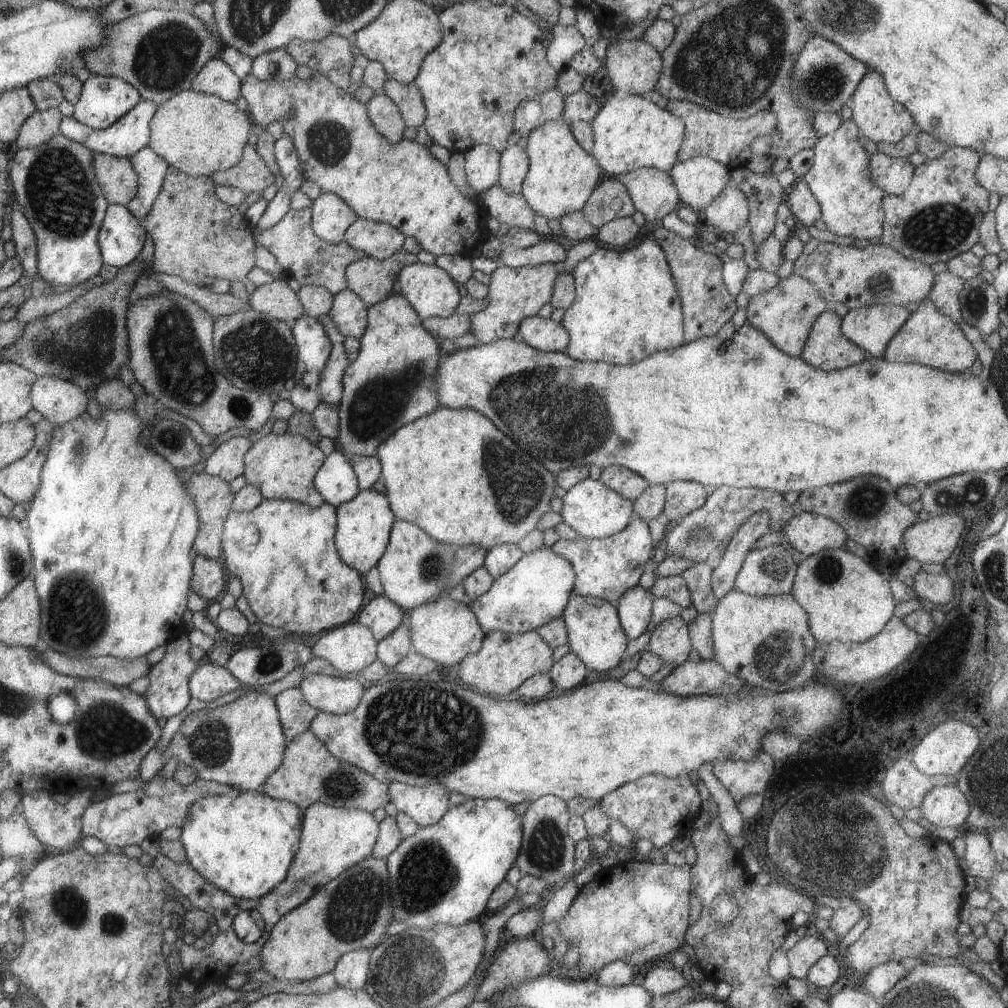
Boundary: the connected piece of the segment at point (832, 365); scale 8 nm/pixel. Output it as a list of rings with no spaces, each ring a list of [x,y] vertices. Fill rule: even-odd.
[[[832,309],[822,312],[811,325],[800,357],[822,371],[839,370],[858,362],[866,352],[843,336],[840,318]]]

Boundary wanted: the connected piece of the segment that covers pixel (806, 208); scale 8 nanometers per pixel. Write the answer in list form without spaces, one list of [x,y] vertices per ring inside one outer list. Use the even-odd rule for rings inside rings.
[[[796,180],[786,191],[784,200],[797,225],[811,226],[821,216],[820,206],[802,180]]]

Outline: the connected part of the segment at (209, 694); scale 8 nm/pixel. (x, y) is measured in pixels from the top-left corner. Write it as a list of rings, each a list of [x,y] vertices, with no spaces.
[[[207,659],[197,662],[195,670],[188,680],[188,691],[193,698],[201,702],[209,702],[231,692],[243,688],[239,682],[224,666],[220,667]]]

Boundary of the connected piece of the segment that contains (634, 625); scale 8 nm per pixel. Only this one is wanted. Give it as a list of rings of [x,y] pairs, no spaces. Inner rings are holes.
[[[637,584],[624,590],[617,599],[617,616],[628,640],[637,638],[647,628],[651,619],[651,602],[654,596]]]

